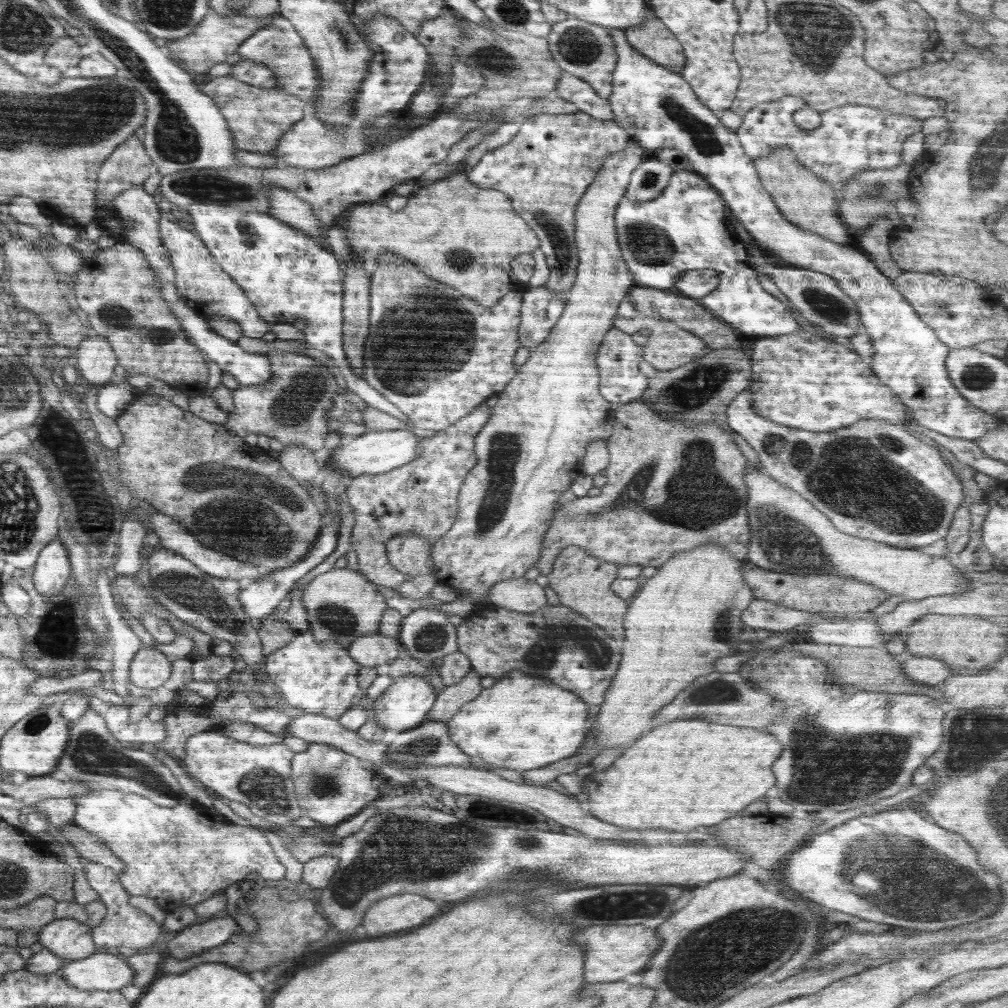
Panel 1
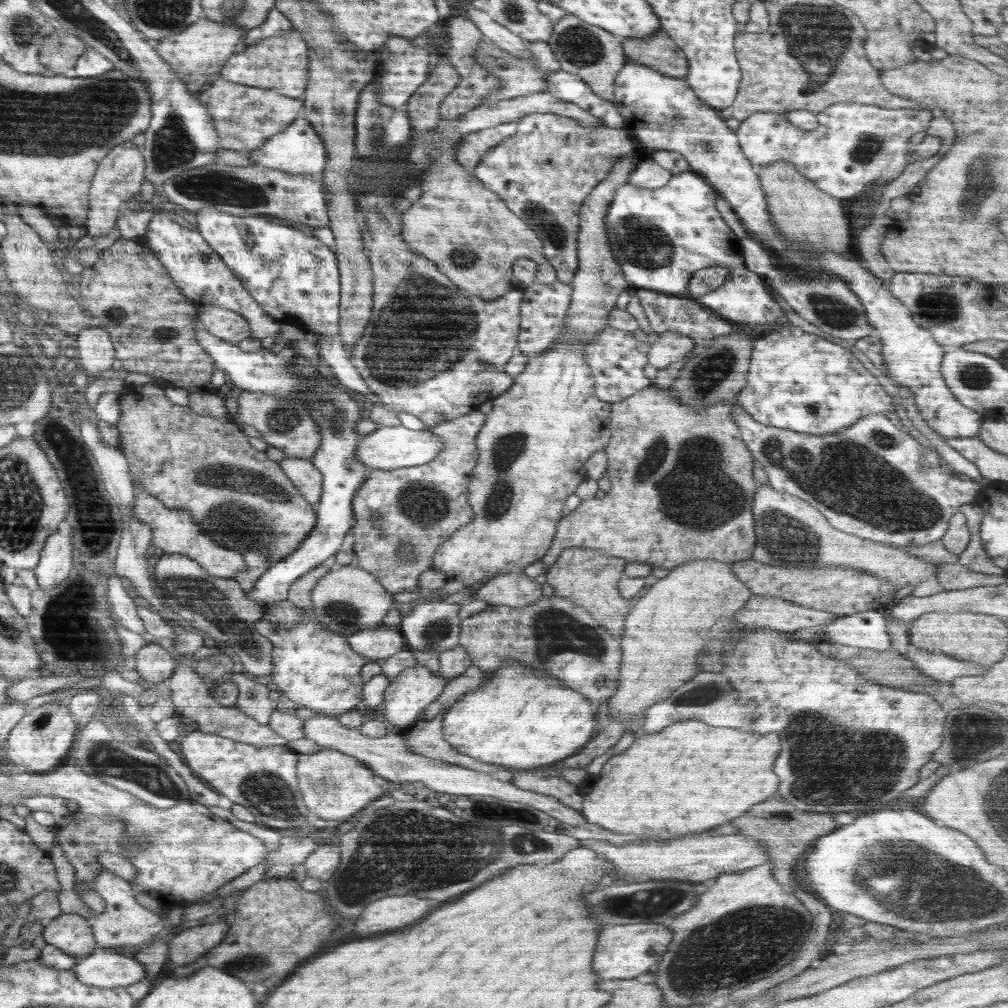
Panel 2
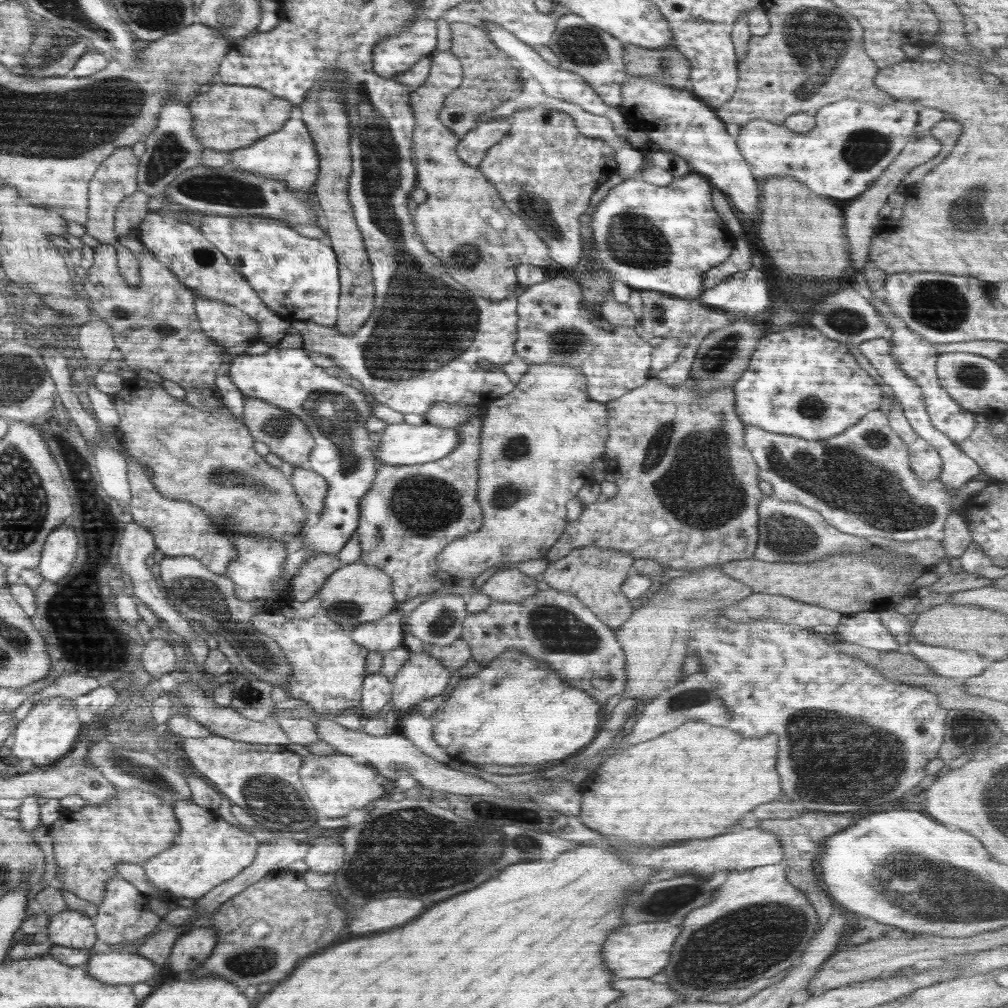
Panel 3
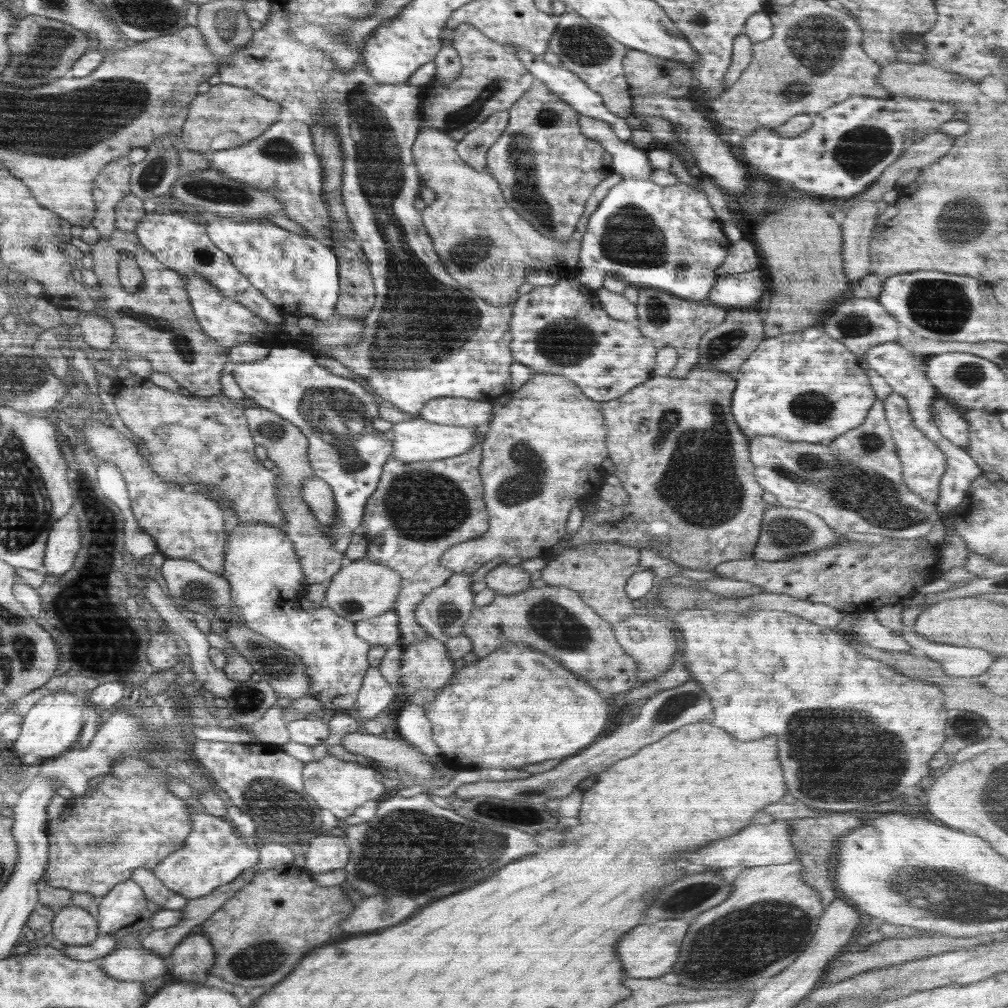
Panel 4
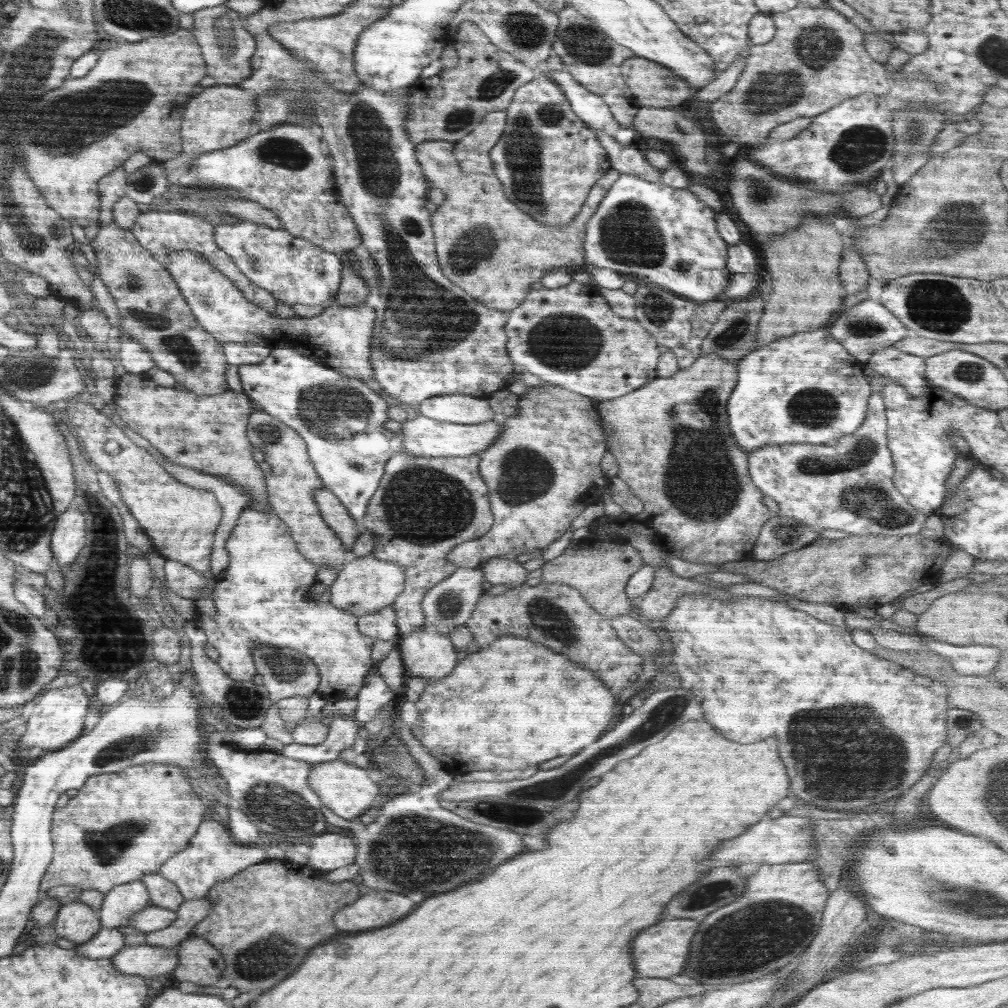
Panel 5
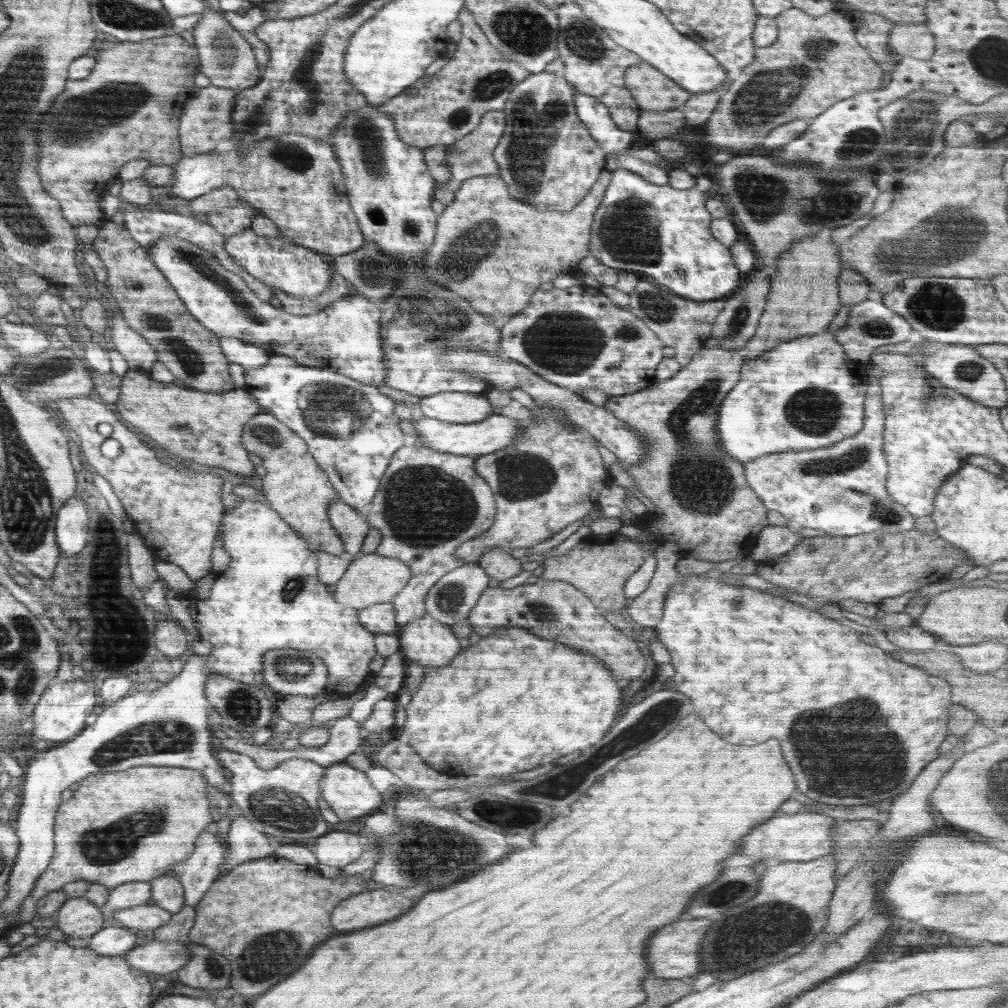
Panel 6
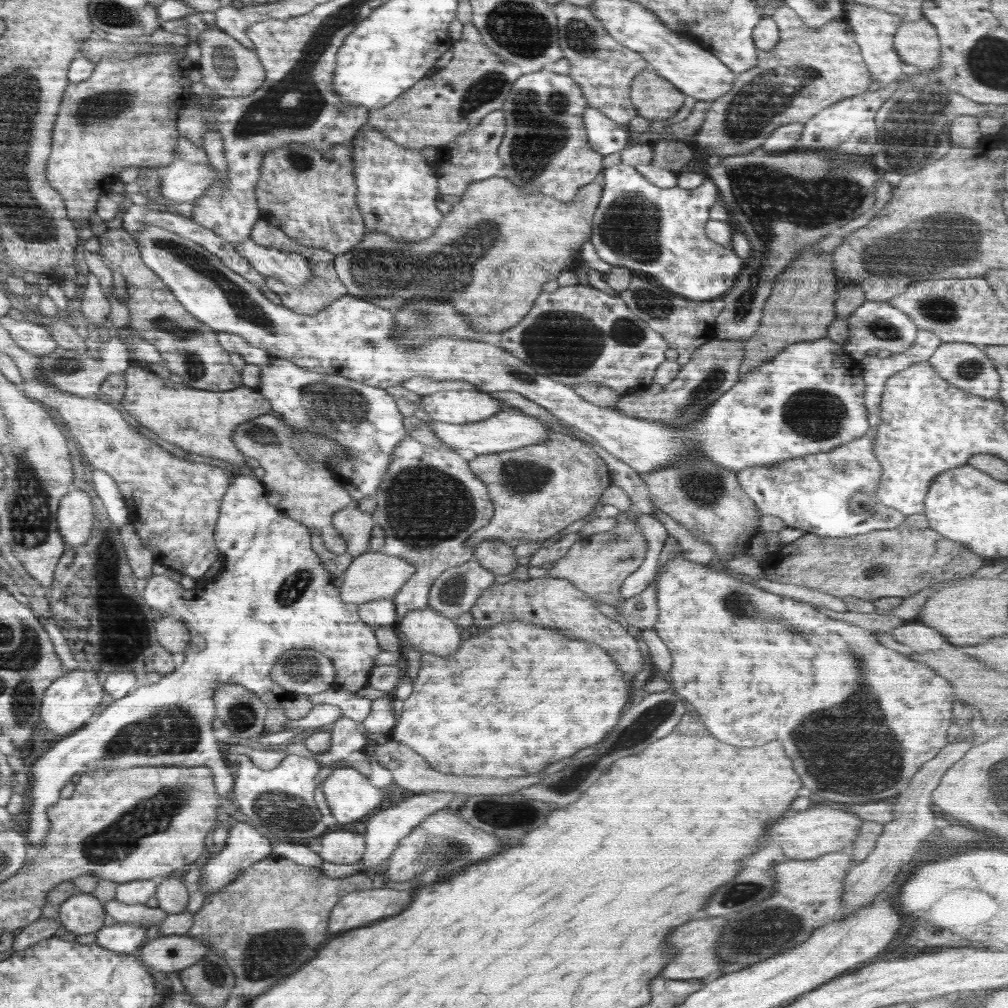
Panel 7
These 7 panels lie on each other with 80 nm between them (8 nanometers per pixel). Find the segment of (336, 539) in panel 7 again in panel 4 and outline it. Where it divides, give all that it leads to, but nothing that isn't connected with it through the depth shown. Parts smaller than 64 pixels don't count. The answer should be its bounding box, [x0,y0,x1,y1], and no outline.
[244,402,347,593]

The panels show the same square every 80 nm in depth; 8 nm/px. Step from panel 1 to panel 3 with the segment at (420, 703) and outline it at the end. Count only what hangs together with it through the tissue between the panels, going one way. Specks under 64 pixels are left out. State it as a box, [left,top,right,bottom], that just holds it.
[390,652,454,718]

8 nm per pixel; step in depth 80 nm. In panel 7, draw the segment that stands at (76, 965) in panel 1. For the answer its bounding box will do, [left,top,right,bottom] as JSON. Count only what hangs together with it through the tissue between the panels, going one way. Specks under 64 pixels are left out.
[137,934,210,973]

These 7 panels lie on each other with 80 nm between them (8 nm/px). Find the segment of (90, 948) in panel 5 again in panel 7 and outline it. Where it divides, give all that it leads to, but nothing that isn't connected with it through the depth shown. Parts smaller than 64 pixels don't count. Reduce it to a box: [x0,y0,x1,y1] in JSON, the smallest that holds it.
[96,922,150,953]

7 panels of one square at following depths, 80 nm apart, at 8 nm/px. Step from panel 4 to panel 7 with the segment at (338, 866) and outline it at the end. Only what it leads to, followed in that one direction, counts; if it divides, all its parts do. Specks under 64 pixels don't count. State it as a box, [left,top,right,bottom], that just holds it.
[319,830,366,864]

